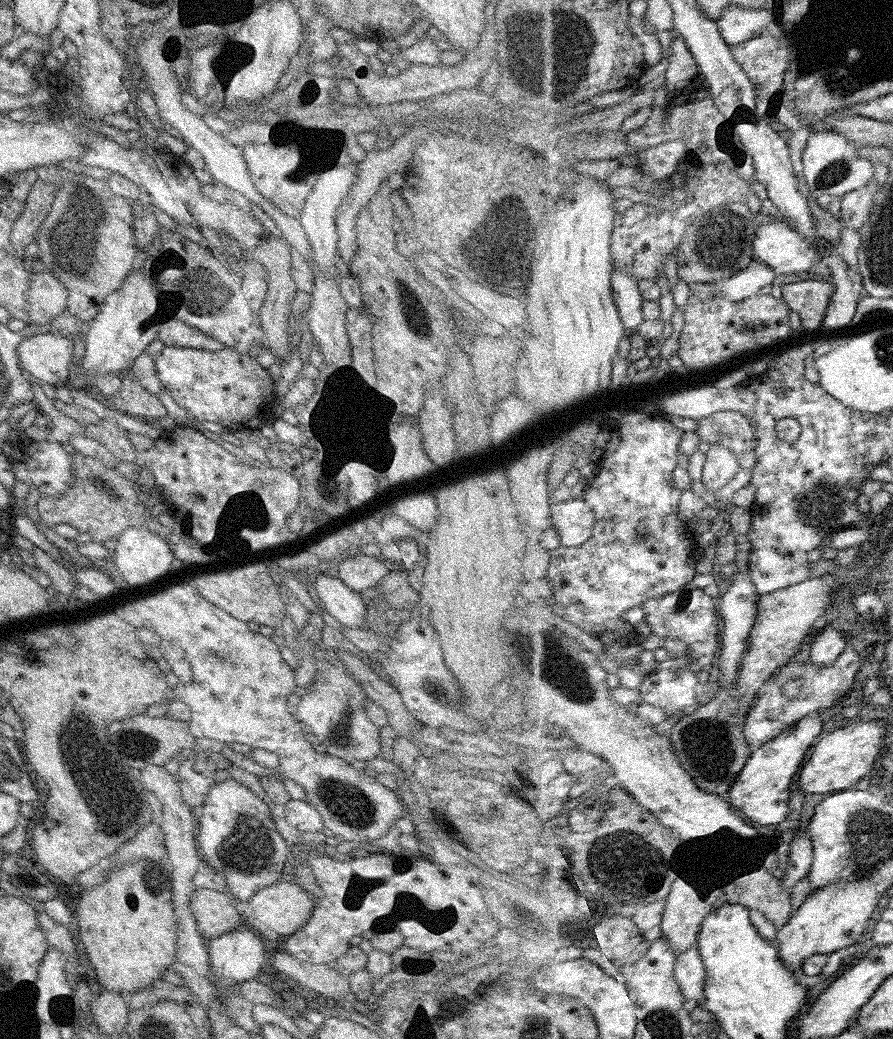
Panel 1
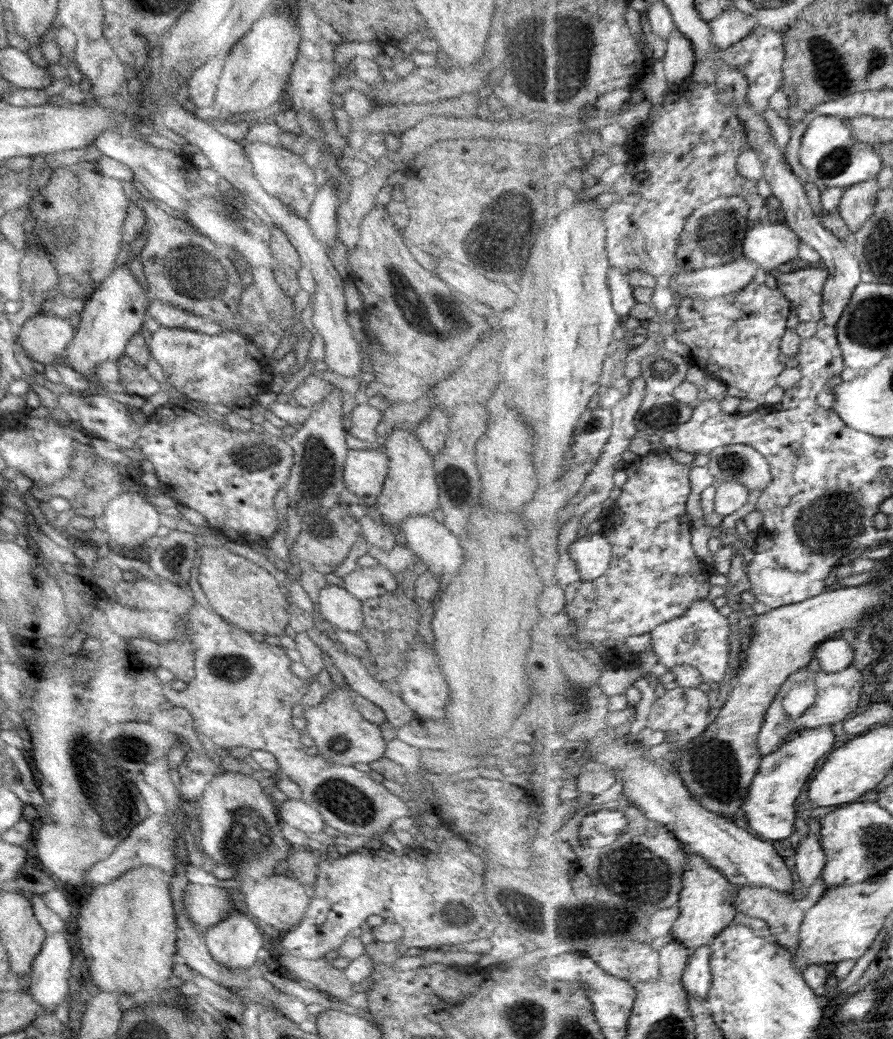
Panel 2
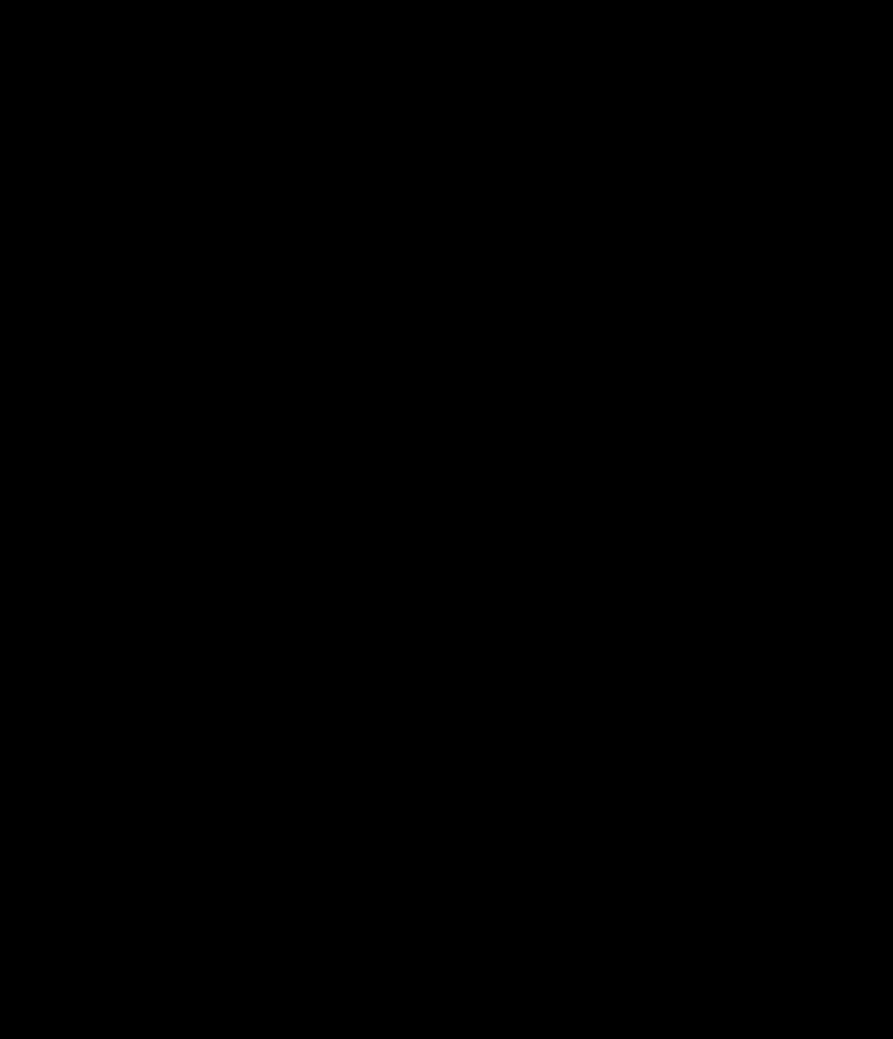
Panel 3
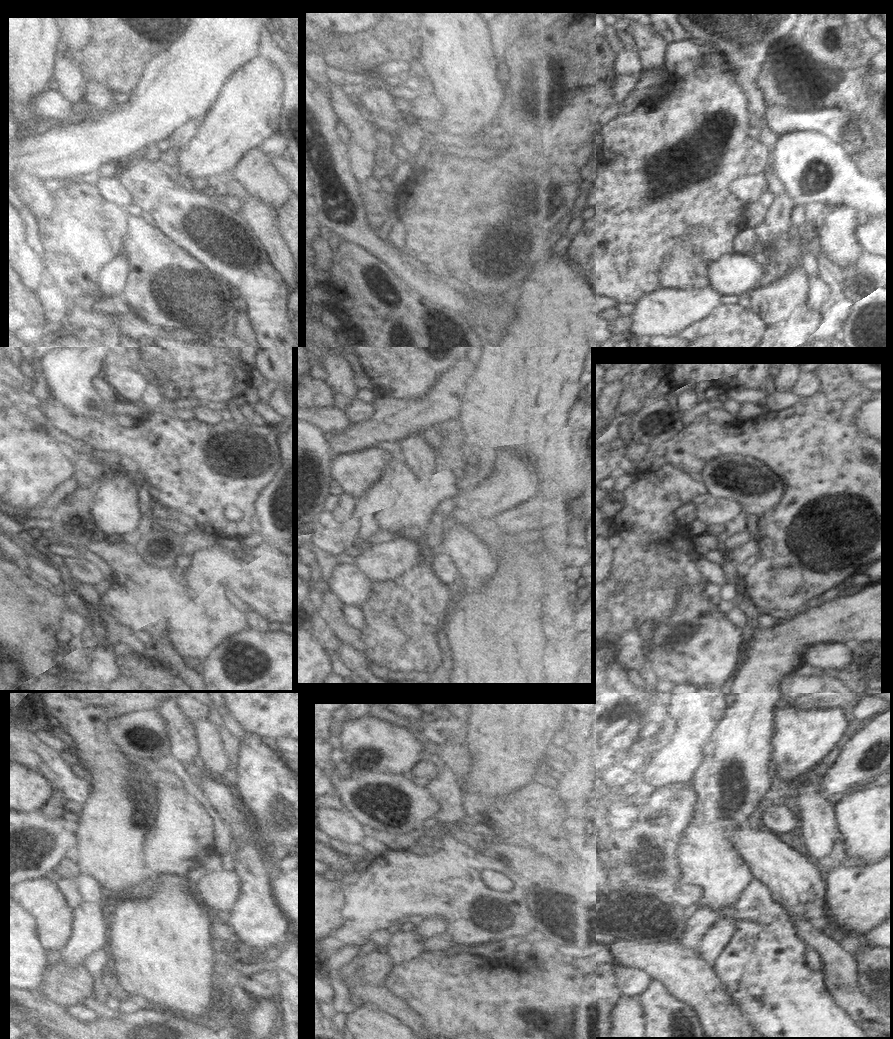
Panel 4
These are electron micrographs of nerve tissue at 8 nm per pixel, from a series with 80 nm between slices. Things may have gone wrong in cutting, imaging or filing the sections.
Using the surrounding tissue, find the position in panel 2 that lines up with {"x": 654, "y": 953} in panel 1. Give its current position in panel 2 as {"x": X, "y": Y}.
{"x": 661, "y": 966}

